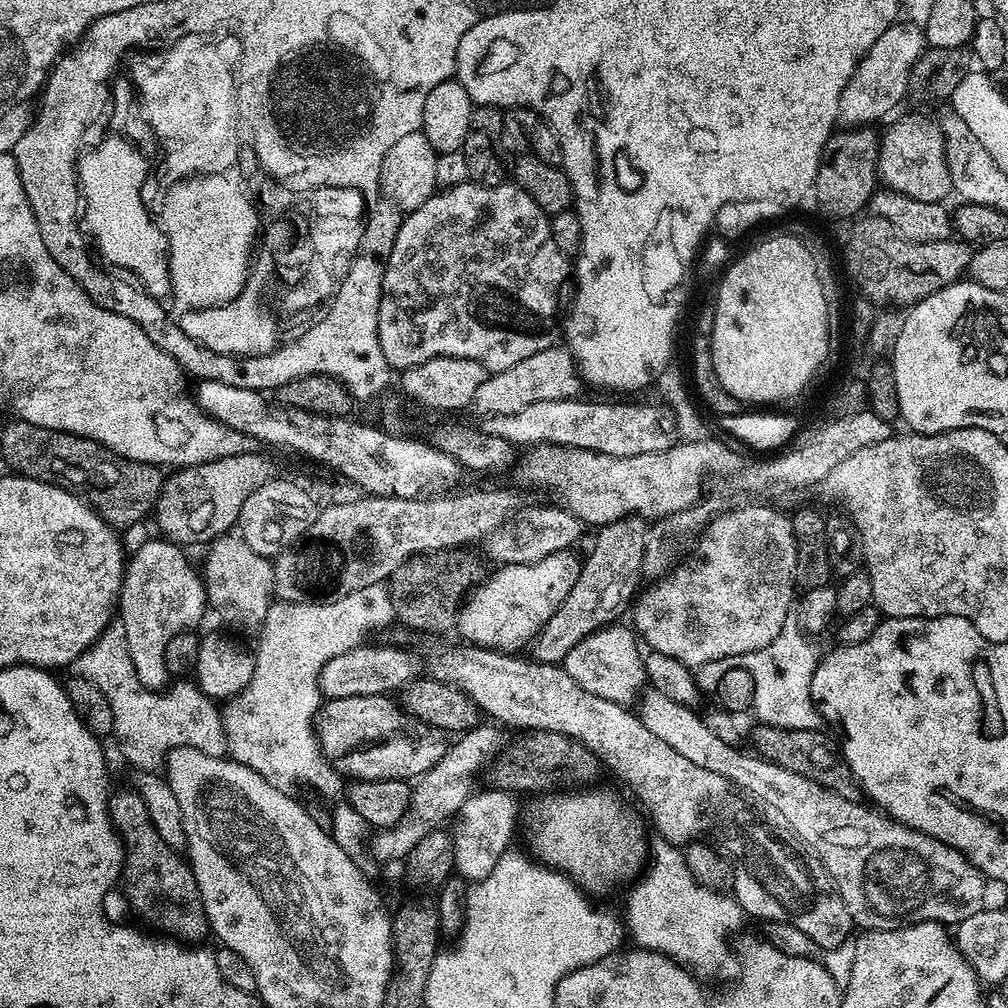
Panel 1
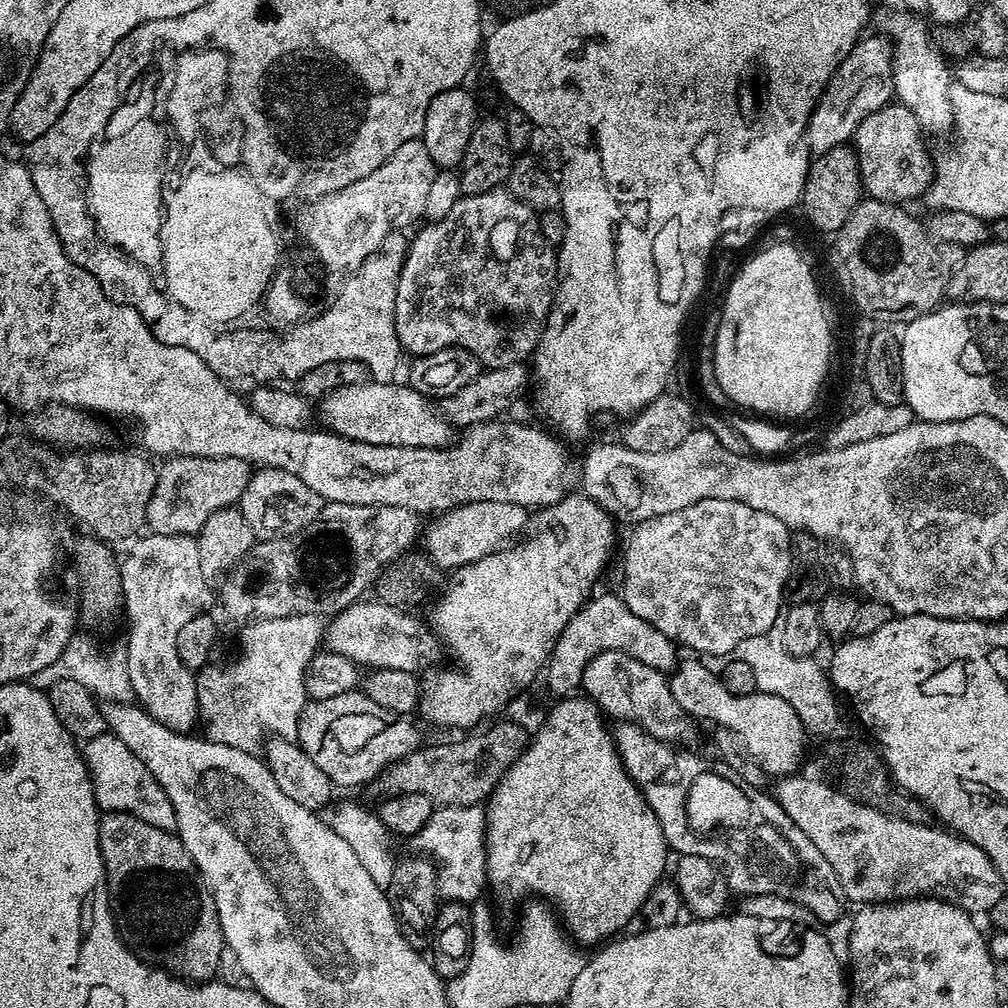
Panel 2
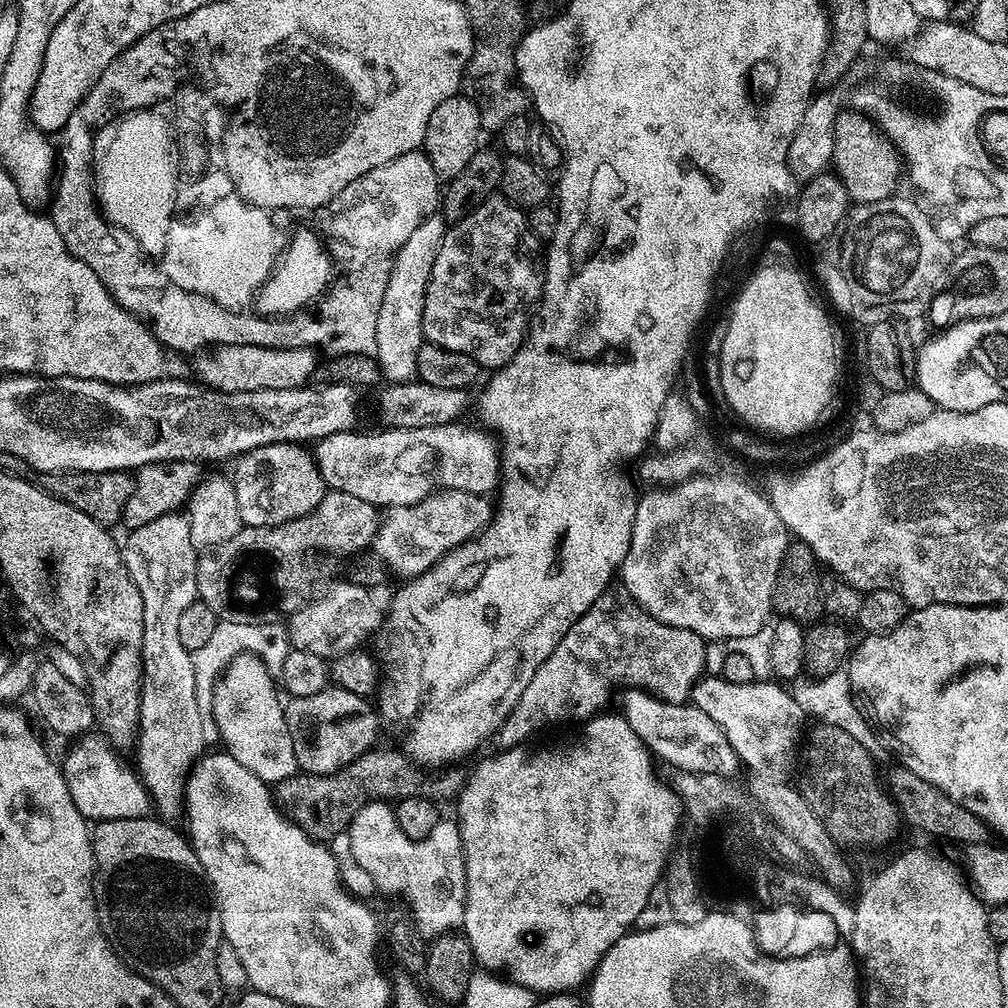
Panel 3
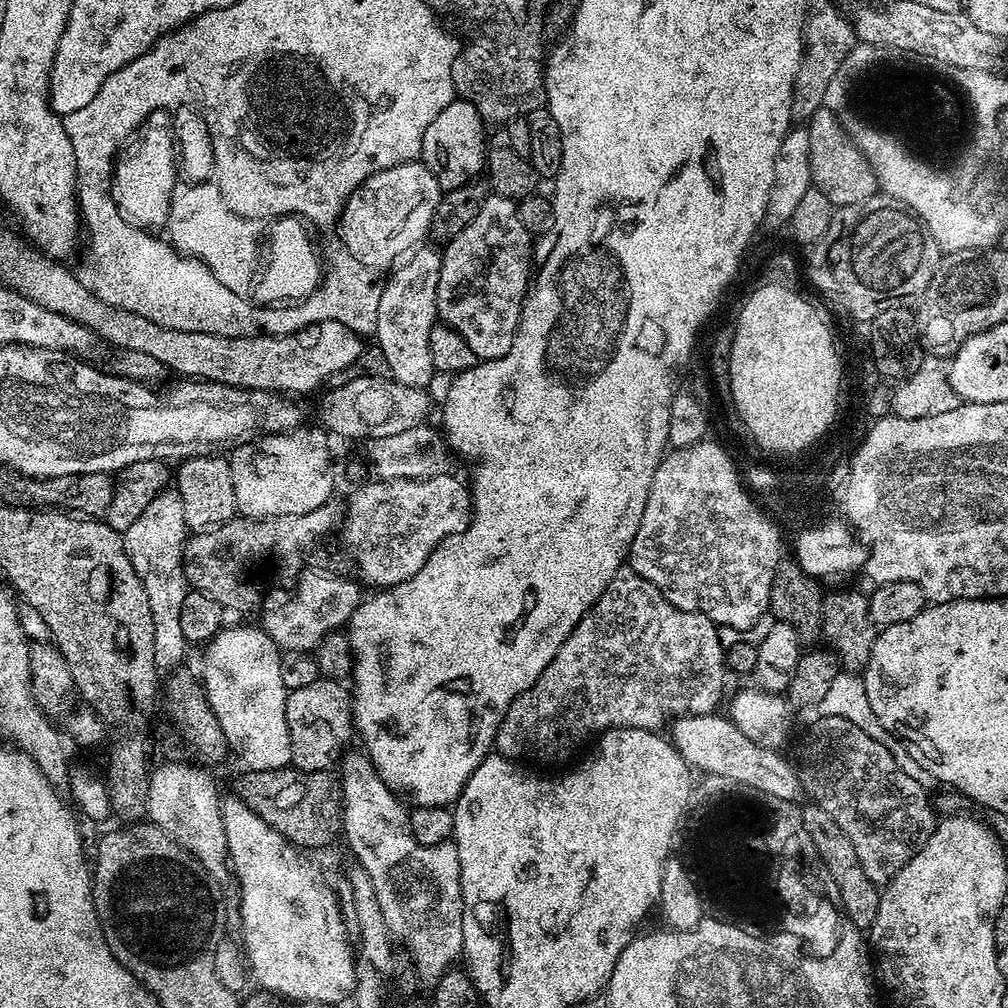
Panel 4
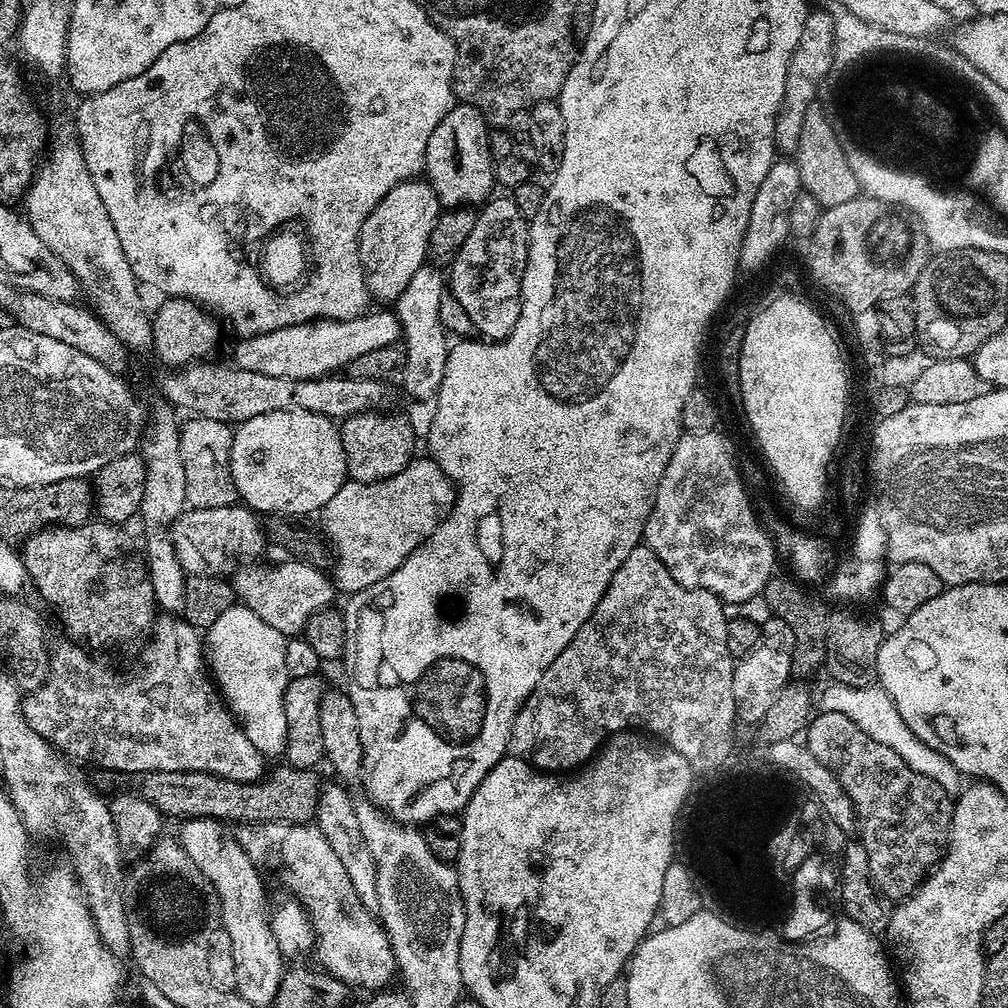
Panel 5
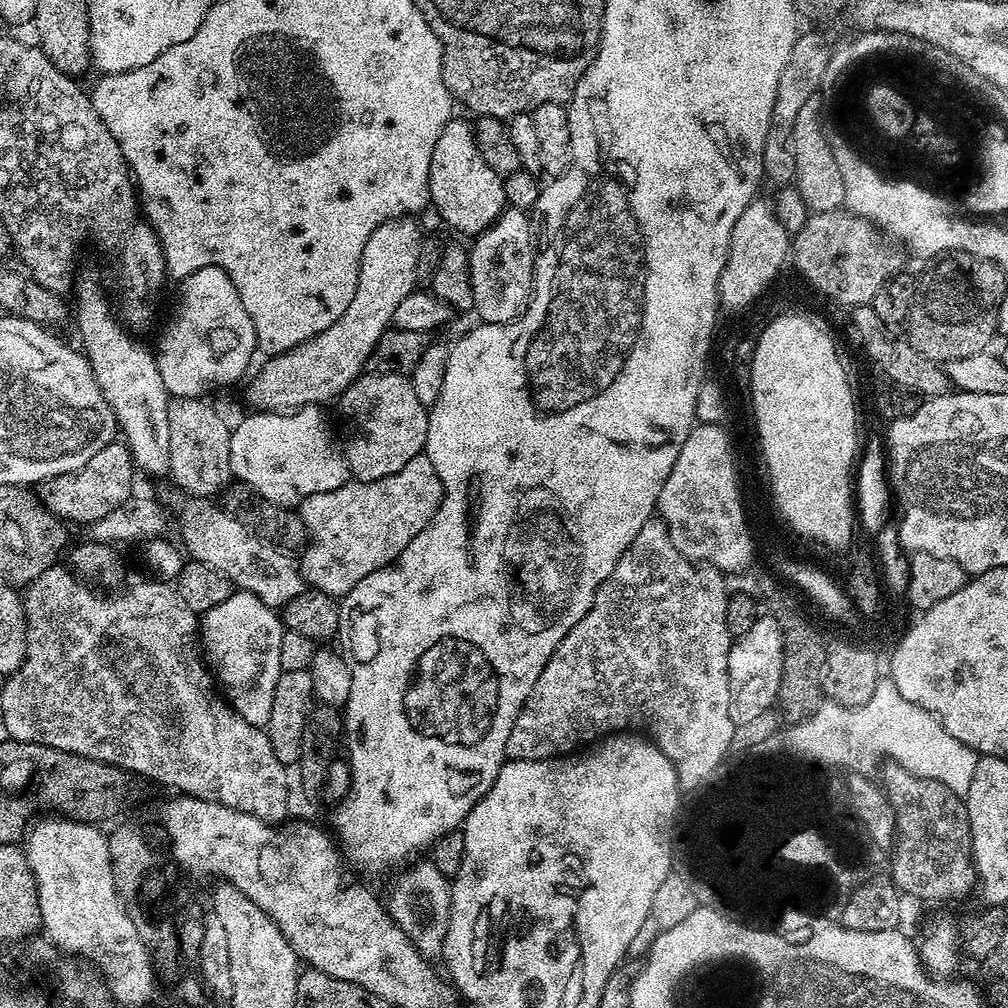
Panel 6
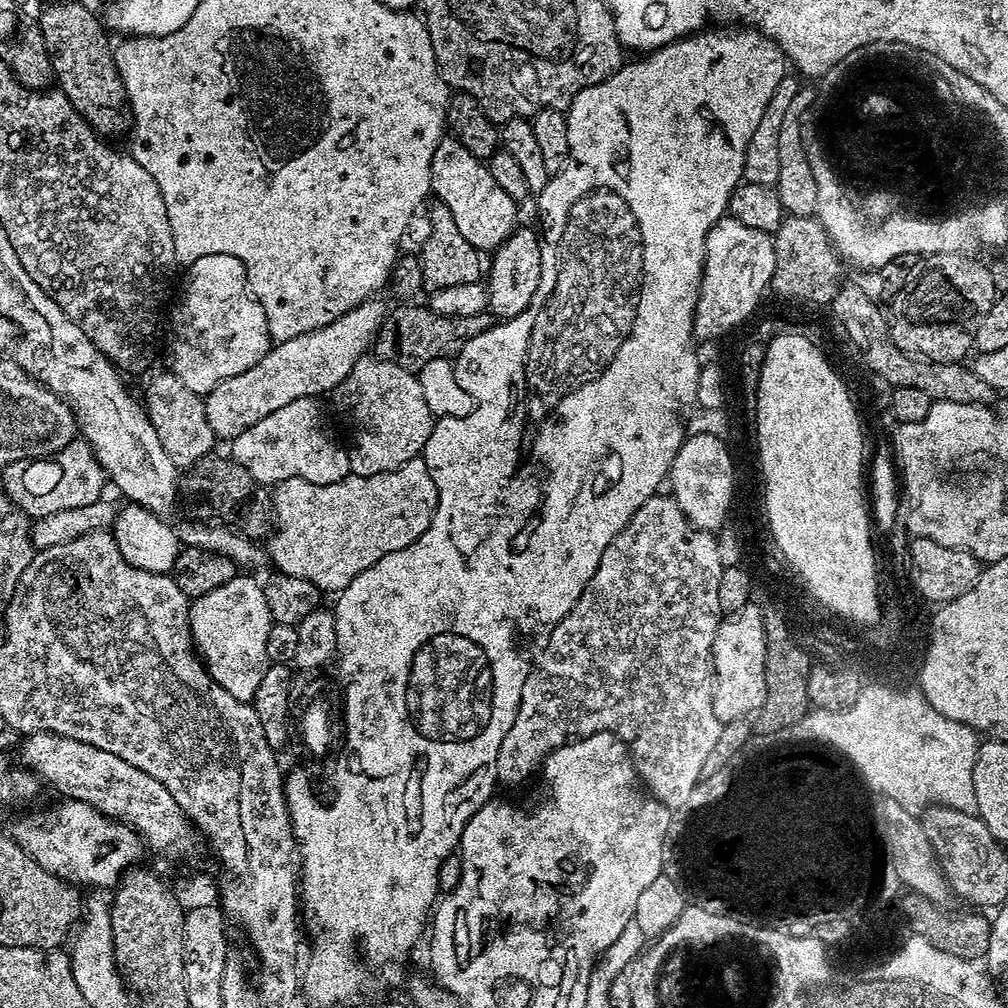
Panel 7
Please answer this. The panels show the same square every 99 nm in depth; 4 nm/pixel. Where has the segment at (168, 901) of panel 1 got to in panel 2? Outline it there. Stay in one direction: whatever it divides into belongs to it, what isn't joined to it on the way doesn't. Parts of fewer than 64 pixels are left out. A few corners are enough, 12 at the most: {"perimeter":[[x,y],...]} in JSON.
{"perimeter":[[104,812],[116,931],[149,965],[217,979],[224,931],[176,832]]}

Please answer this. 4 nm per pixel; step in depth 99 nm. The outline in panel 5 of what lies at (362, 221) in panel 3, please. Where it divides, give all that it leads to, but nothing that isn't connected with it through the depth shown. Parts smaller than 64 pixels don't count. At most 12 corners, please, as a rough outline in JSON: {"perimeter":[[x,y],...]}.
{"perimeter":[[424,178],[370,210],[360,261],[375,299],[395,302],[425,267],[442,205]]}

